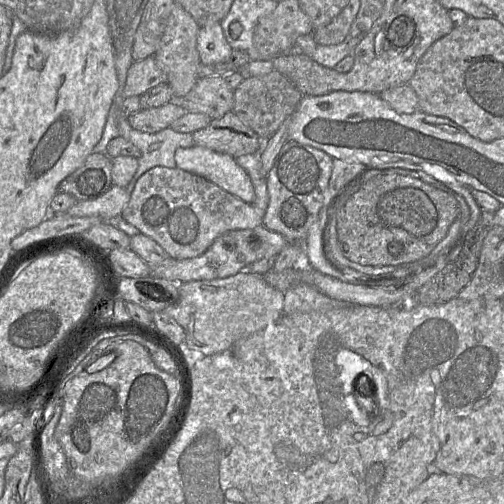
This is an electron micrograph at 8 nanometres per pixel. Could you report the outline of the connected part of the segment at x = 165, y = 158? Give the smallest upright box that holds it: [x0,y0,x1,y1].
[117,109,195,194]

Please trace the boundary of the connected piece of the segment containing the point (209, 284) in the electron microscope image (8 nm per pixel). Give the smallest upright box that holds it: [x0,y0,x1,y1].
[162,270,284,356]

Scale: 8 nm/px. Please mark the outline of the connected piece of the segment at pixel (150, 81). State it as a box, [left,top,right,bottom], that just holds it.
[122,56,167,98]

